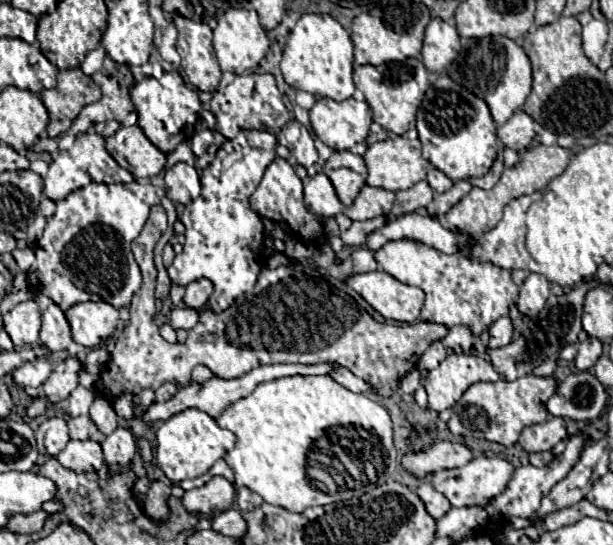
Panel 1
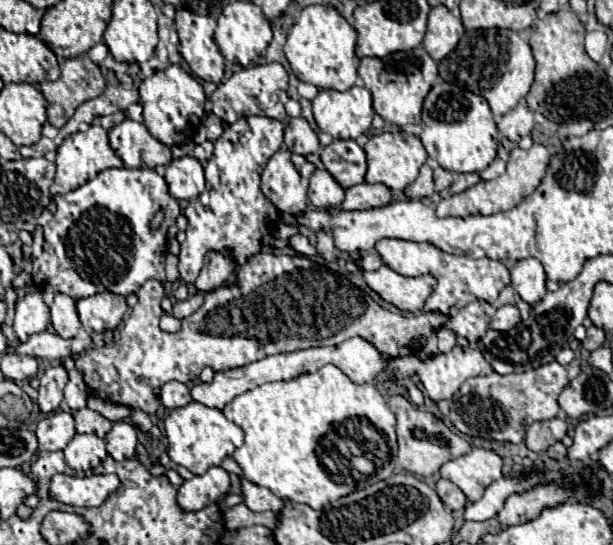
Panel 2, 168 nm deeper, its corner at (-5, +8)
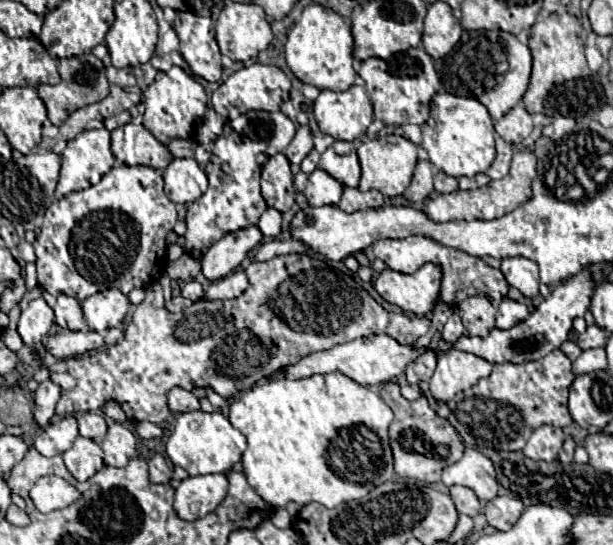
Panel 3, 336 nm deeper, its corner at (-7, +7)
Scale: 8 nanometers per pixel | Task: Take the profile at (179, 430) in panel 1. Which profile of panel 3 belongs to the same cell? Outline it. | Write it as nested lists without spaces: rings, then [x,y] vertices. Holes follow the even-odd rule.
[[[193,410],[193,412],[183,412],[177,414],[175,418],[175,428],[165,444],[167,456],[175,466],[185,468],[191,476],[199,474],[213,474],[213,472],[229,472],[233,464],[241,460],[241,454],[247,448],[245,436],[231,426],[231,422],[219,412],[203,412],[203,410]]]

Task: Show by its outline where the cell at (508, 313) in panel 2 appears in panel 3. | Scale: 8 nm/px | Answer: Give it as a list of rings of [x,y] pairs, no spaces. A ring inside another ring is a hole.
[[[503,298],[503,302],[497,308],[497,328],[499,330],[509,330],[515,324],[523,322],[529,318],[529,310],[525,304],[519,304],[515,300]]]

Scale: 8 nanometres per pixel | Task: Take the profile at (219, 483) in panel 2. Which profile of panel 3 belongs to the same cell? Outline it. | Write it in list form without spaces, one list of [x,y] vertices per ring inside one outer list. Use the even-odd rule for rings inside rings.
[[[225,474],[191,476],[175,490],[175,510],[183,520],[197,520],[213,512],[227,496]]]

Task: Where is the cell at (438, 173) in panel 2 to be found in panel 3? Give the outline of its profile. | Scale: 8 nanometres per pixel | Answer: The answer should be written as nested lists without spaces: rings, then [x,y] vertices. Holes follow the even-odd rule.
[[[443,172],[435,174],[435,190],[437,192],[455,192],[457,190],[457,178],[447,176]]]

